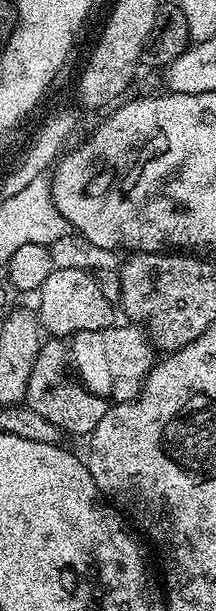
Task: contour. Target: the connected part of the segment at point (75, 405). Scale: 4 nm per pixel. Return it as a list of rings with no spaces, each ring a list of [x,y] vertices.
[[[52,337],[41,342],[40,352],[34,361],[34,369],[30,369],[30,381],[26,385],[24,403],[30,409],[34,409],[34,413],[46,417],[50,425],[54,425],[67,436],[68,434],[91,436],[98,421],[106,417],[110,406],[109,400],[87,391],[83,383],[77,381],[71,374],[68,376],[64,372],[64,363],[66,367],[66,343],[63,338]]]

